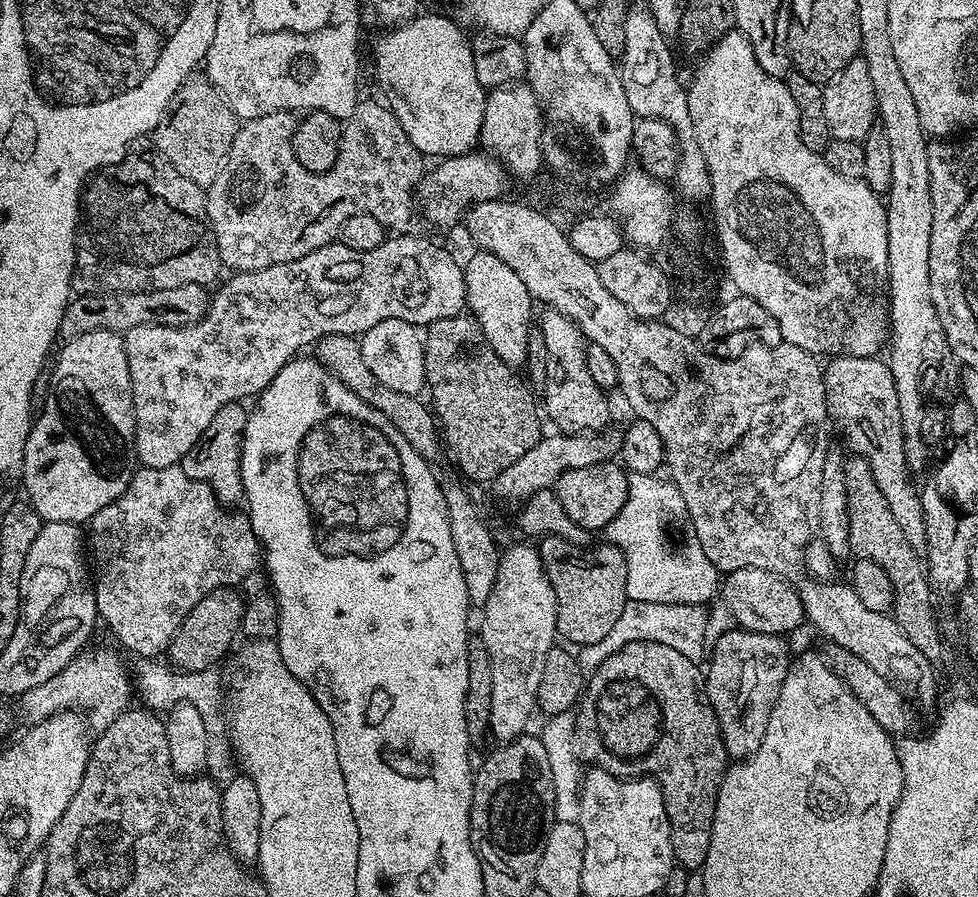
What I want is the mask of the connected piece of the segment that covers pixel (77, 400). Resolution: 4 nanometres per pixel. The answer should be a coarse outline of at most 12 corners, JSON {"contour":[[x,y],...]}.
{"contour":[[115,332],[55,357],[22,492],[44,522],[91,521],[136,459]]}

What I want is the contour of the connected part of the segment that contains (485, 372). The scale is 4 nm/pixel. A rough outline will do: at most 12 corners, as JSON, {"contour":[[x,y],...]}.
{"contour":[[471,314],[427,325],[447,451],[491,482],[542,438],[521,373]]}

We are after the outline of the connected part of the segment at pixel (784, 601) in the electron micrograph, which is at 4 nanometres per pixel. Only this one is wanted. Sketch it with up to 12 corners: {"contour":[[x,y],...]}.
{"contour":[[743,568],[722,600],[745,632],[789,634],[806,620],[797,585]]}

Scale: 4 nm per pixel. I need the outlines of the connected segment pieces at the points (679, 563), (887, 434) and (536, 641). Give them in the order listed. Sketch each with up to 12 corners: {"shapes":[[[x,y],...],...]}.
{"shapes":[[[629,475],[604,529],[626,559],[629,600],[705,605],[720,571],[699,545],[674,553],[676,484]],[[875,355],[823,365],[831,423],[866,458],[906,542],[927,553],[894,374]],[[535,547],[504,548],[478,635],[497,741],[525,735],[557,643]]]}

